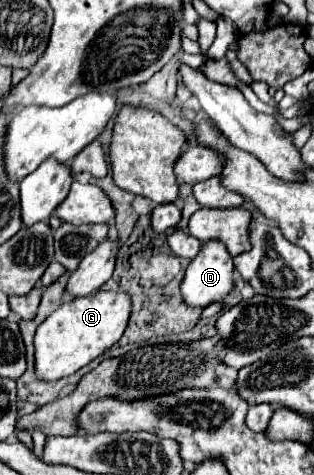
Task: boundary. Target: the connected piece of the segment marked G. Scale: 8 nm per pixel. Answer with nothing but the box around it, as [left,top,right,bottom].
[34,291,130,381]

